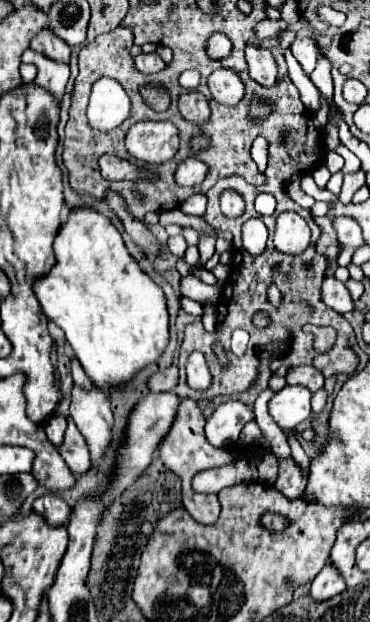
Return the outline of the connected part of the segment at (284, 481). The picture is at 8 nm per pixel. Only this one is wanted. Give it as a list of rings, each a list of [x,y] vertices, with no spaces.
[[[292,457],[280,459],[278,463],[280,463],[280,471],[278,471],[278,479],[276,479],[274,487],[290,499],[302,497],[302,493],[306,489],[306,479],[304,479],[304,473],[300,471],[300,467],[292,461]]]

